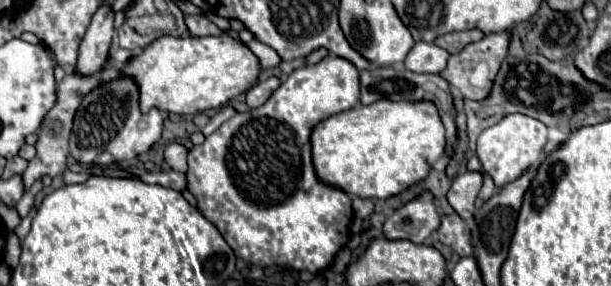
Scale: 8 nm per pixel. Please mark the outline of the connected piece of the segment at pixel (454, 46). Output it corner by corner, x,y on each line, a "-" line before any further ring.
472,29
472,31
458,31
458,33
448,33
448,35
442,35
438,37
434,43
442,49
446,49
448,53
458,53
462,51
468,43
474,43
474,41
480,41
484,35
478,31
478,29

